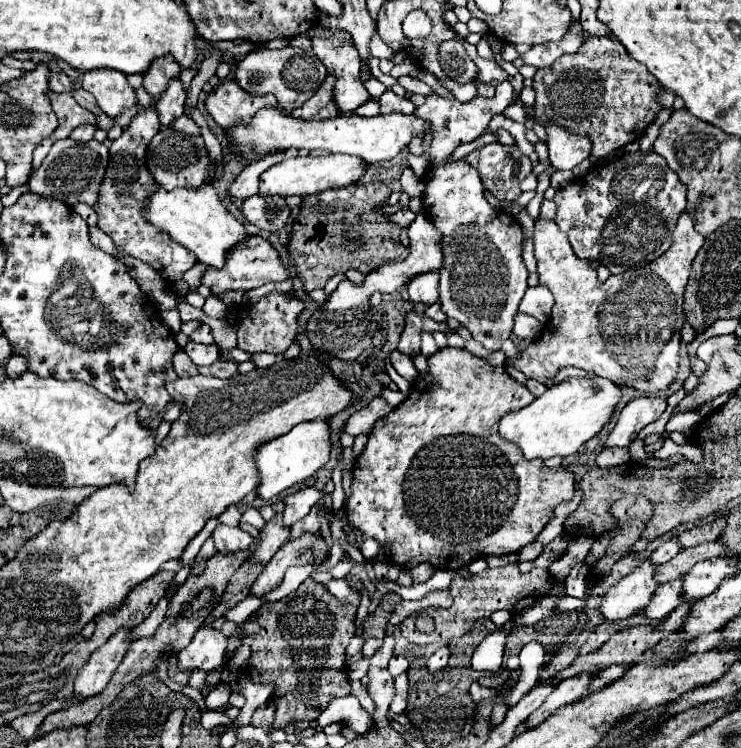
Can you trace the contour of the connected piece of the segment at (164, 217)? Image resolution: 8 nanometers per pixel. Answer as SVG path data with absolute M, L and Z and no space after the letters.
M204 185L200 189L174 189L174 191L158 189L158 193L154 193L148 199L144 217L154 225L158 225L160 229L168 231L180 245L192 251L200 263L206 263L208 267L214 269L222 269L226 263L226 255L238 243L248 239L244 225L226 211L212 185Z

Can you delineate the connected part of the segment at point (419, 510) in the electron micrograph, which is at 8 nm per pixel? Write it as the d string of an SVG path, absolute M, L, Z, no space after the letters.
M454 347L440 349L436 355L432 355L428 359L428 365L430 365L428 375L418 377L412 383L412 389L410 389L410 395L406 397L406 401L400 403L398 409L394 409L386 419L378 421L374 431L370 433L368 447L356 459L356 465L352 469L352 477L354 477L352 479L352 493L344 501L344 513L346 513L348 521L350 521L350 525L354 529L362 531L364 539L372 537L372 539L376 539L384 547L388 547L388 543L390 543L390 563L398 565L400 569L406 571L408 567L416 567L418 563L430 563L430 565L434 565L438 569L458 571L460 567L470 565L478 557L516 553L524 545L536 541L540 531L554 517L554 507L560 501L566 501L566 499L570 499L574 495L574 475L570 471L566 471L566 469L548 469L548 467L542 465L542 461L526 459L516 445L512 445L510 441L504 441L498 435L498 421L506 413L522 409L524 405L530 405L534 401L534 395L522 383L514 381L504 369L492 369L482 359L470 355L466 349L454 349Z

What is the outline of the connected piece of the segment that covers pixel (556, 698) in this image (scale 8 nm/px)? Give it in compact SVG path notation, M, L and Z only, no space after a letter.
M572 677L572 679L568 679L568 681L562 681L562 683L550 693L550 697L544 701L544 705L542 705L540 709L536 709L536 713L532 713L532 717L528 717L526 729L538 727L538 725L544 723L556 709L578 701L578 699L586 693L590 681L592 681L592 677Z

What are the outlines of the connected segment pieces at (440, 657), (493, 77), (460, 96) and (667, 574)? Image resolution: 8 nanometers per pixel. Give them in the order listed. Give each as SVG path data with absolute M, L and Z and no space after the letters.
M448 645L440 647L428 661L426 661L426 669L430 673L436 673L436 671L442 671L446 665L448 665L448 657L450 657L450 649Z
M464 43L468 55L476 61L476 65L480 67L480 83L488 83L488 85L498 85L502 81L506 81L506 71L496 63L496 61L488 61L488 59L482 59L478 57L476 53L476 47L470 45L470 43Z
M456 85L452 91L452 95L458 99L458 101L470 101L472 97L476 97L476 87L478 85Z
M720 541L704 543L704 545L698 545L698 547L692 547L692 549L684 549L674 559L670 559L664 565L660 565L660 569L656 571L654 579L660 585L668 583L672 579L678 579L684 573L688 573L698 561L706 561L710 557L718 557L722 551L724 551L724 545Z

